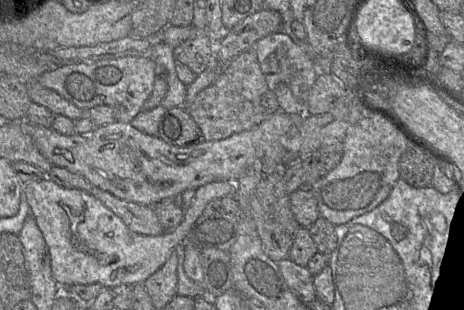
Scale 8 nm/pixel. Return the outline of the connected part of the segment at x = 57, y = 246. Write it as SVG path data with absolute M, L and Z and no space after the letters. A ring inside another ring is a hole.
M47 176L39 181L29 181L24 184L30 214L42 232L49 250L53 278L62 288L75 284L98 283L112 289L122 284L143 284L166 263L171 252L184 241L194 222L203 214L206 205L213 199L235 195L236 190L234 181L214 181L197 188L191 205L184 210L181 224L173 231L150 236L132 232L121 218L87 191L61 187Z

